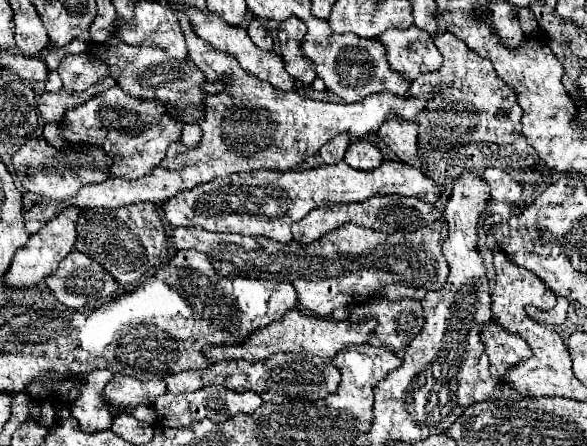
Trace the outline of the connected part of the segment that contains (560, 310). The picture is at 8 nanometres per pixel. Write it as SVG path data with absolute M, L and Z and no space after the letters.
M557 297L557 305L549 311L541 311L533 305L525 307L527 315L539 323L547 323L547 325L561 325L565 321L565 315L567 315L567 307L569 307L569 301L565 297Z

